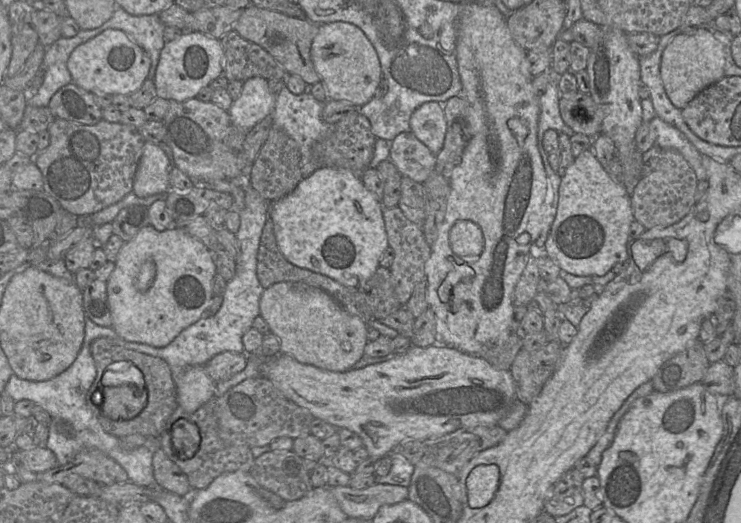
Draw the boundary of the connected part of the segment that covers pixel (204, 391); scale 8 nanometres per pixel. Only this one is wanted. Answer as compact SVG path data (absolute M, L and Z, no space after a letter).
M204 366L185 370L176 385L177 403L187 413L193 413L216 396L216 382L207 374Z

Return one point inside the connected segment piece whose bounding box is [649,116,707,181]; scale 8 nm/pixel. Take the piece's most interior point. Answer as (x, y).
(667, 136)

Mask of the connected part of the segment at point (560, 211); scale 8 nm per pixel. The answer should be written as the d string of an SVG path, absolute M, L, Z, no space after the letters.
M584 150L561 177L556 214L544 245L546 255L567 273L603 276L616 263L627 260L626 243L633 221L624 184L614 182L594 153Z

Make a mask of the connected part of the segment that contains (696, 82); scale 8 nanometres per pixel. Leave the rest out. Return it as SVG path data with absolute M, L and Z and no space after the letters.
M696 29L675 36L663 51L660 63L661 79L671 103L682 110L702 90L723 77L724 47L711 29Z

